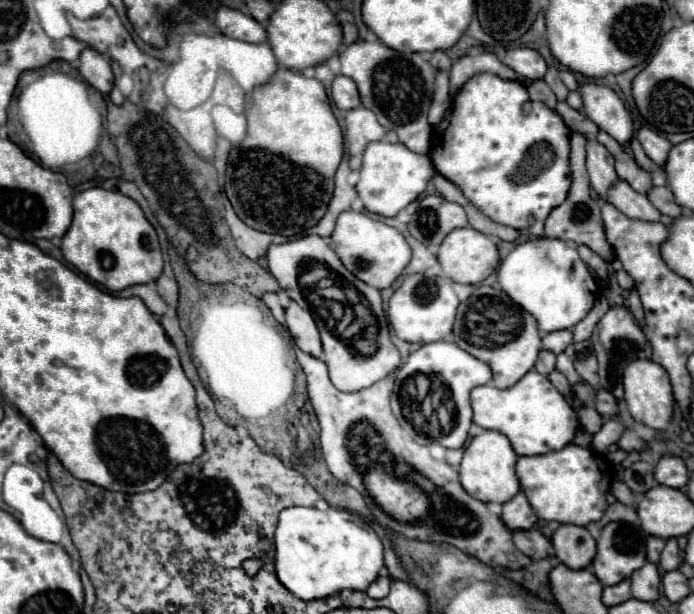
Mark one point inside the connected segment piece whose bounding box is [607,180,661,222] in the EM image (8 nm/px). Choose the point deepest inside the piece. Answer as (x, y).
(621, 195)

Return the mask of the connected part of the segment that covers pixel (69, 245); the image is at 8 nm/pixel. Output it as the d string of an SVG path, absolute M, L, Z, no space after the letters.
M89 188L75 196L73 208L73 222L61 242L61 252L69 264L111 292L133 284L149 284L159 278L163 270L161 246L135 200L121 192Z

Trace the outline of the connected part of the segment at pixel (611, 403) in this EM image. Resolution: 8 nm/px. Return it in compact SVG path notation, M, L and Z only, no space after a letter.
M599 390L597 392L599 400L595 398L595 408L599 410L601 416L613 416L617 414L617 400L613 398L613 394L609 394L607 390Z

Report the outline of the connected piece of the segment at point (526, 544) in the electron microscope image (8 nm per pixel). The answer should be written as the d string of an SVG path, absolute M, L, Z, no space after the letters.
M537 528L533 530L517 530L513 532L513 542L515 546L529 558L533 560L543 560L547 558L547 552L549 552L549 538L545 538Z

